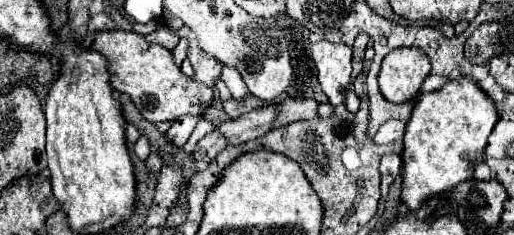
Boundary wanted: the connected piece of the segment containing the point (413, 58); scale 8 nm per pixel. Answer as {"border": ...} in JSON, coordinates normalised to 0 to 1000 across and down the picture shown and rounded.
{"border":[[[817,209],[759,217],[735,319],[739,396],[759,438],[790,438],[813,404],[817,362],[837,319],[837,260]]]}

